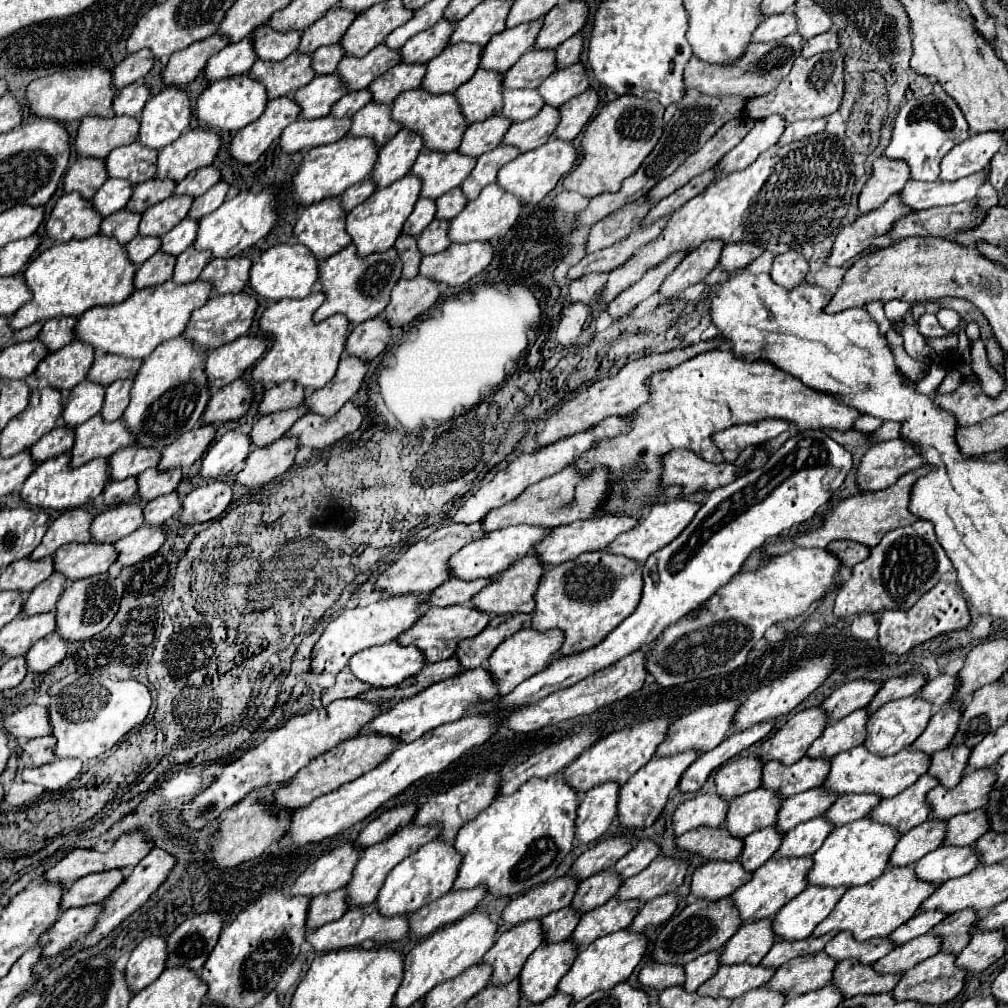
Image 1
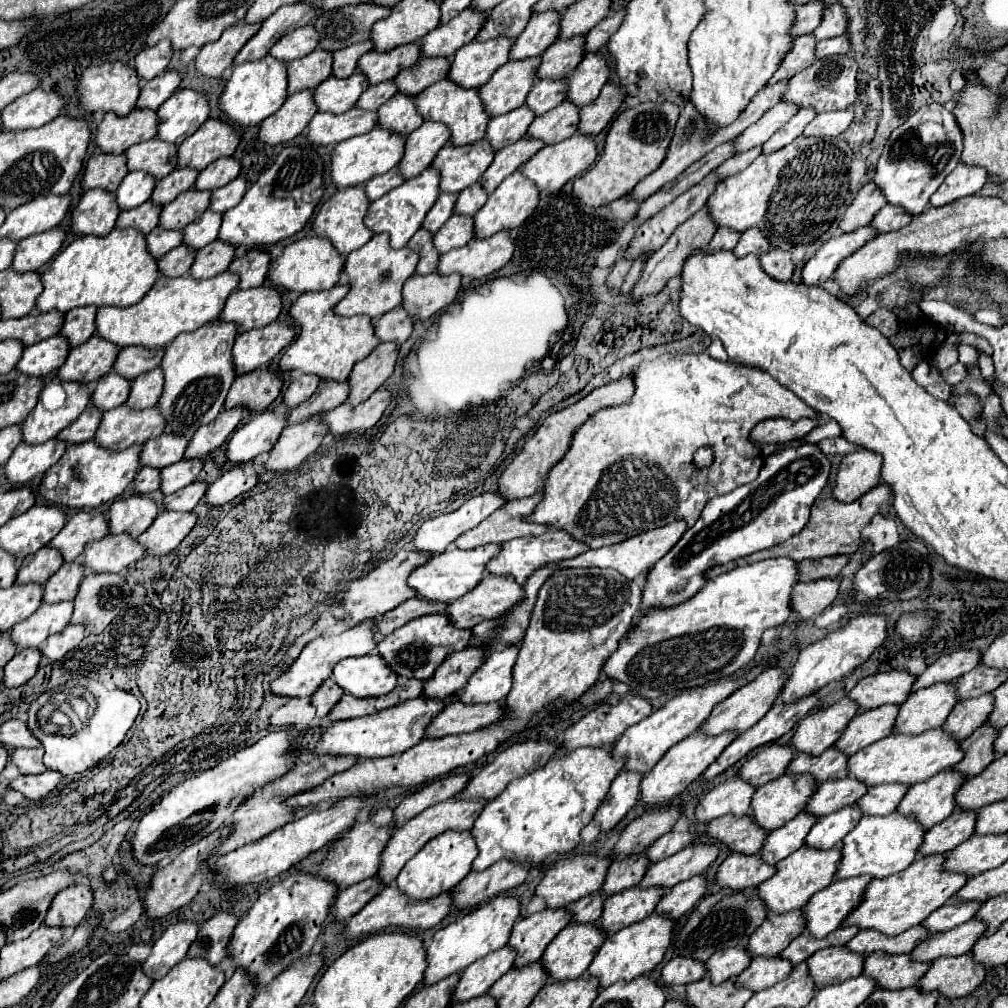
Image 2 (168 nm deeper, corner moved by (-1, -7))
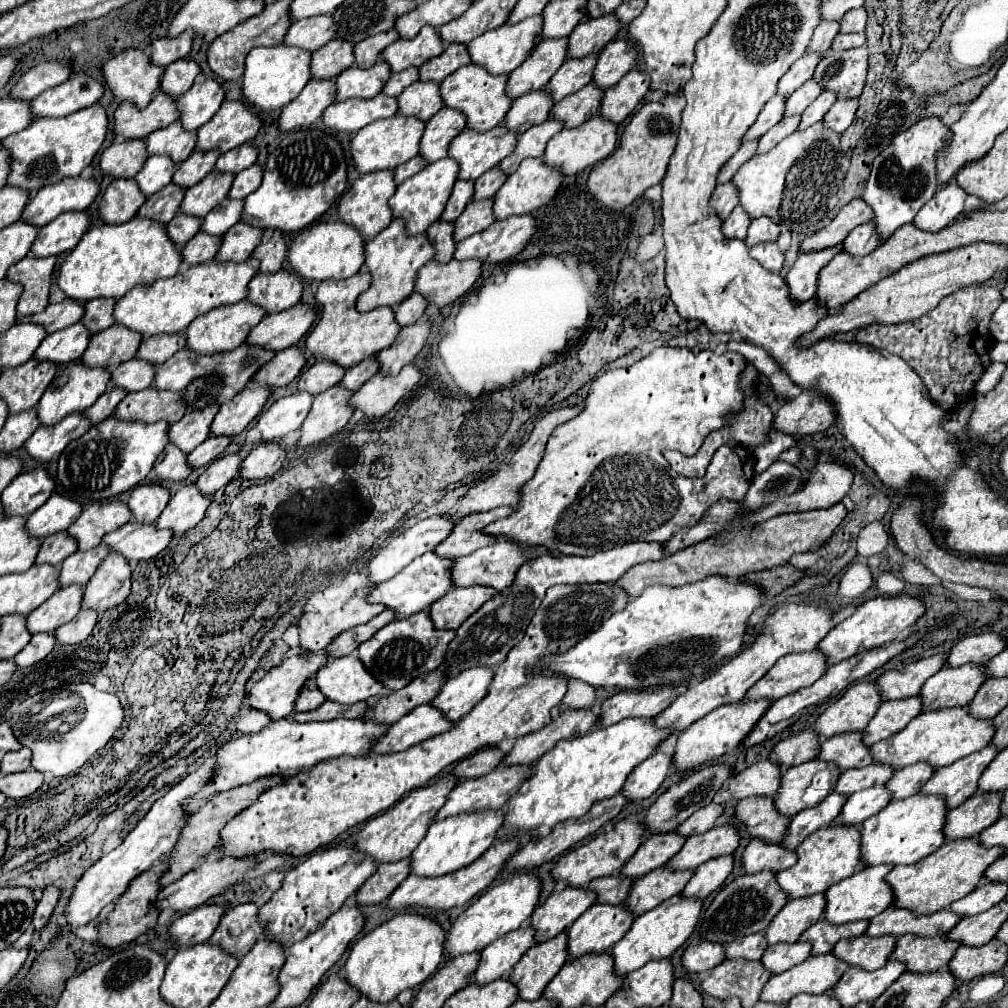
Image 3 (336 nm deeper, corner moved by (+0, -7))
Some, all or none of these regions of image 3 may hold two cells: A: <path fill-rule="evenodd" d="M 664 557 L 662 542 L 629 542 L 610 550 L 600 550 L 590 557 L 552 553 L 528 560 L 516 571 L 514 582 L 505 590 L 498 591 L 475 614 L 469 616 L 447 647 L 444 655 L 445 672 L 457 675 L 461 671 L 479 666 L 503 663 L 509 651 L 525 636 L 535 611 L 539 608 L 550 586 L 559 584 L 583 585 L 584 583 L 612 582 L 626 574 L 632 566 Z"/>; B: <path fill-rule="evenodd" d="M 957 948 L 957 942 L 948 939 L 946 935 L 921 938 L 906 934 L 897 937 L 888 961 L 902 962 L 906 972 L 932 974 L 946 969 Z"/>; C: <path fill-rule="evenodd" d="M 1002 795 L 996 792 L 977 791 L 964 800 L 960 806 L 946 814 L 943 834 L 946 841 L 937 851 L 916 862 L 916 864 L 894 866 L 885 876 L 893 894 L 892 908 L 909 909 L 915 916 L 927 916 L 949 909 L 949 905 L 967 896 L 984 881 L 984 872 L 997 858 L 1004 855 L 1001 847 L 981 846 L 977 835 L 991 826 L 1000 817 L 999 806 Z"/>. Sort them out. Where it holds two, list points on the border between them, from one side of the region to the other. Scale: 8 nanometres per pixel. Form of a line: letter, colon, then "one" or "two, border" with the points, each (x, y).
A: one
B: one
C: two, border (976, 836), (961, 838), (946, 841)

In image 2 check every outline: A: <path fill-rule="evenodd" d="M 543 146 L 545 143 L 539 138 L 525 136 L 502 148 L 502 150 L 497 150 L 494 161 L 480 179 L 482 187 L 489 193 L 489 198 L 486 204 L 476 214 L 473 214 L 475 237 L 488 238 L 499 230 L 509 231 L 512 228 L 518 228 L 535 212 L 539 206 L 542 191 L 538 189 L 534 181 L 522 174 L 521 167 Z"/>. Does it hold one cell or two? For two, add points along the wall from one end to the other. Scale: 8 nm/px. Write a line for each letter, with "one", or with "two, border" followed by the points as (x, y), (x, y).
A: two, border (520, 169), (510, 173), (489, 193)

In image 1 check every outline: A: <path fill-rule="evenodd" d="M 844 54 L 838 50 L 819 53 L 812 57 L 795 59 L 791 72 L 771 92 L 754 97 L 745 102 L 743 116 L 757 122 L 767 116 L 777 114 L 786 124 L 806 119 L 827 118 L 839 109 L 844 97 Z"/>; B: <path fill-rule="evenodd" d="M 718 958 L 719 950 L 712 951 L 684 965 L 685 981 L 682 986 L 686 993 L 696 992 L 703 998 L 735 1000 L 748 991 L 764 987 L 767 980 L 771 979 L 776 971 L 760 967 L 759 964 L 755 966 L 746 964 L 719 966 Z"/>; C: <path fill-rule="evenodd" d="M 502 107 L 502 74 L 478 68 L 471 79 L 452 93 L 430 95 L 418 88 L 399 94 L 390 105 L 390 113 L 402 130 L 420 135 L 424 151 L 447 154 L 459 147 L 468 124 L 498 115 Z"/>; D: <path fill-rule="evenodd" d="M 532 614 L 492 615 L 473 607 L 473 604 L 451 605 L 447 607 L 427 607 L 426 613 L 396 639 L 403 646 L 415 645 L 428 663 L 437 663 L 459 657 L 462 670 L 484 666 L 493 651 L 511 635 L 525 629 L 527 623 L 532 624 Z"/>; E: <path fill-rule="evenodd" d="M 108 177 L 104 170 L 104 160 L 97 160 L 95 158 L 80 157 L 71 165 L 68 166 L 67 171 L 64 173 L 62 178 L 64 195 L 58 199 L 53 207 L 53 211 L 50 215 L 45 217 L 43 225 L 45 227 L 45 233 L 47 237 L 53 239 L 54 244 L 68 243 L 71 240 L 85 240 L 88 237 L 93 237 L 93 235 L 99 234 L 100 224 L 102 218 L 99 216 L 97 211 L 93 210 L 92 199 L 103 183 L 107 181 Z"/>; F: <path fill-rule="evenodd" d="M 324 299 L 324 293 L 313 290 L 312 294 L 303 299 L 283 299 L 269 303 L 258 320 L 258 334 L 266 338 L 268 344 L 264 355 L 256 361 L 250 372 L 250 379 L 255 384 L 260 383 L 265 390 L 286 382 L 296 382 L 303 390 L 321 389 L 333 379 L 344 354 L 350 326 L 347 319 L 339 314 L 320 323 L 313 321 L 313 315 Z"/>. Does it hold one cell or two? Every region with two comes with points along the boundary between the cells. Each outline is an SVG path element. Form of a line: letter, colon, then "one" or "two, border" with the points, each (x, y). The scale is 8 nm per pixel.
A: one
B: two, border (719, 966), (707, 979), (696, 991)
C: two, border (451, 94), (454, 96), (460, 113), (467, 124)
D: two, border (493, 615), (476, 635), (462, 640), (457, 645), (456, 655)
E: two, border (65, 193), (75, 191), (91, 202)
F: one

